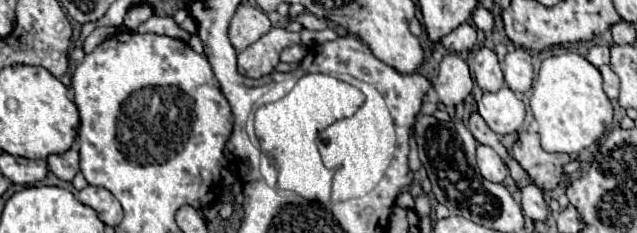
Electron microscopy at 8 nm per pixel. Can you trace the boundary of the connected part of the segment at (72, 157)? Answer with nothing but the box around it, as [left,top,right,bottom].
[48,145,78,181]

